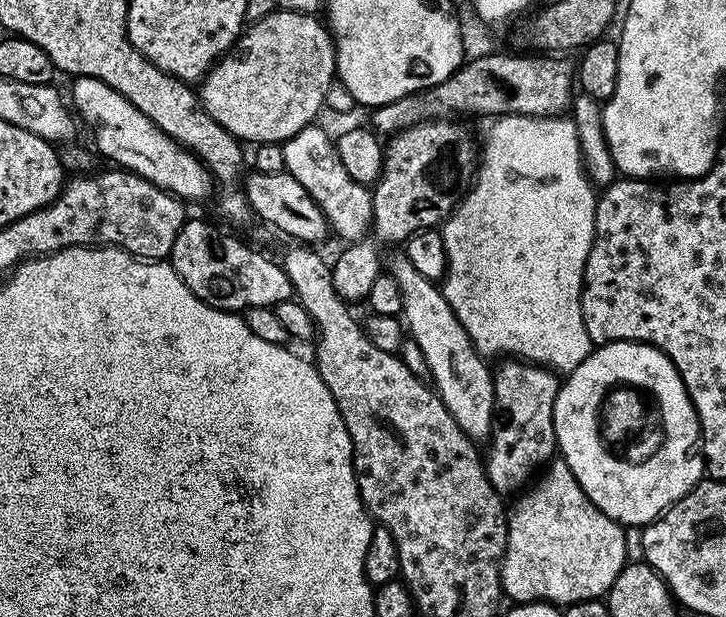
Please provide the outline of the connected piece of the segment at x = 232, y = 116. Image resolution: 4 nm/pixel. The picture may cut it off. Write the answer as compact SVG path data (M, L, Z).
M278 8L260 20L253 21L244 31L239 40L237 40L233 50L227 53L211 70L208 75L201 81L198 95L201 104L207 113L210 114L216 122L230 133L237 140L246 143L252 143L252 146L261 144L283 143L290 139L296 133L300 133L302 129L309 127L318 117L318 114L325 107L325 96L329 92L329 86L333 84L336 78L336 46L332 33L328 26L313 13L290 11L285 8Z

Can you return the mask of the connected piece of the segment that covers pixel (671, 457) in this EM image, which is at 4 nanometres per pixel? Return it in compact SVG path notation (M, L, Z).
M616 340L613 344L601 344L593 350L577 368L567 373L566 379L561 383L560 393L554 406L554 430L556 431L556 446L559 455L566 462L566 466L570 466L570 470L574 470L574 478L578 478L578 486L582 486L586 498L590 498L590 502L594 502L594 506L598 506L598 510L602 510L602 514L606 514L621 526L643 526L649 524L651 520L663 516L664 511L670 505L678 503L691 488L695 488L706 476L704 457L698 451L702 444L700 419L692 405L692 399L688 397L688 390L682 382L674 362L670 362L667 354L652 344L637 344L634 340Z

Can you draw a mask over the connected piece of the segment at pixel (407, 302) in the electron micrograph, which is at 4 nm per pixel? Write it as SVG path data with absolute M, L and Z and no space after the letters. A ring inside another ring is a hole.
M407 254L394 257L389 264L387 261L386 268L402 290L402 320L406 325L407 335L416 343L418 350L426 354L428 373L436 395L446 406L446 410L450 410L454 422L458 422L460 429L472 441L487 441L492 435L496 418L492 381L494 372L491 367L488 369L489 361L476 351L470 334L466 334L462 322L458 322L443 291L433 281L418 274L418 270L414 270L414 262L410 262Z

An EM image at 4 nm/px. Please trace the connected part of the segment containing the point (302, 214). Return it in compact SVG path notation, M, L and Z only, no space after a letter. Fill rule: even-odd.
M255 170L249 171L242 180L242 191L248 200L249 207L253 213L256 212L272 228L277 228L280 232L285 232L288 236L293 236L293 241L303 242L308 246L316 246L319 240L324 240L330 236L328 219L322 214L322 210L306 194L306 186L298 182L288 171L278 174L262 174Z

